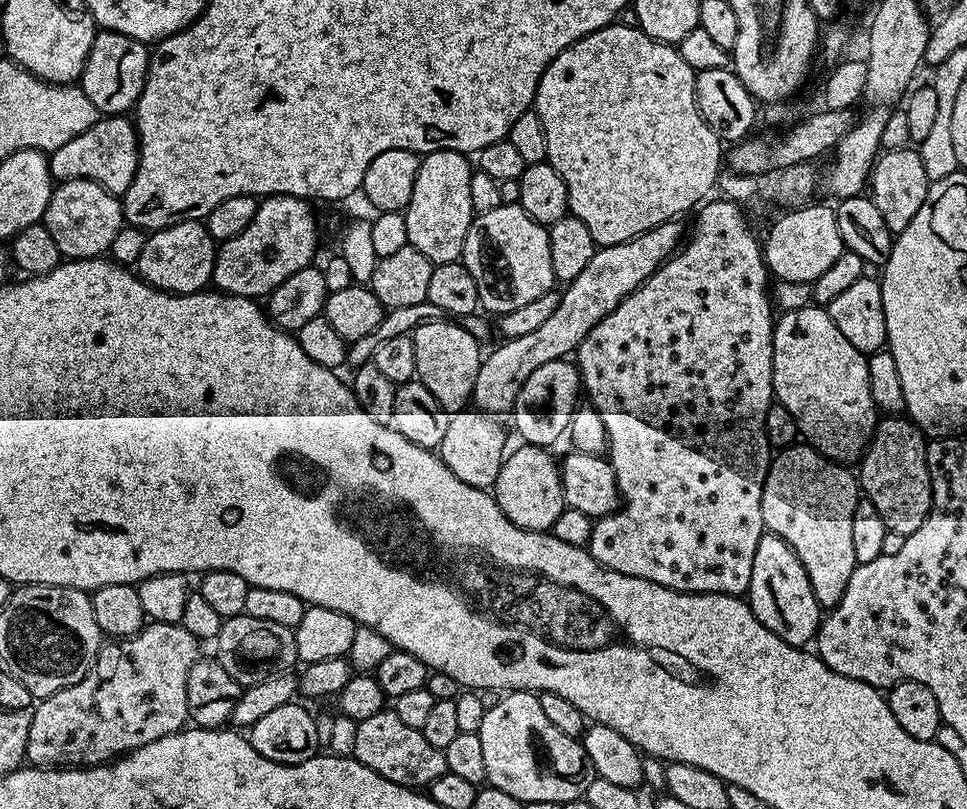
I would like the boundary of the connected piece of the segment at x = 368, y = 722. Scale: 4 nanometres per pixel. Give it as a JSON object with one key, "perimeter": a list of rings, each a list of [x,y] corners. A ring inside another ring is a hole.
{"perimeter":[[[394,710],[370,714],[370,718],[357,723],[352,756],[362,762],[362,766],[370,766],[370,770],[382,774],[382,778],[390,778],[390,782],[398,782],[398,786],[417,790],[427,789],[449,771],[444,749],[430,746],[420,729],[404,725]]]}

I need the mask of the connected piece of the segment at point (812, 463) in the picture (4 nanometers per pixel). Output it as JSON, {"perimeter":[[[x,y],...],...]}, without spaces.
{"perimeter":[[[797,442],[789,448],[779,449],[773,455],[762,490],[762,522],[765,529],[782,538],[782,542],[786,542],[790,550],[798,554],[798,562],[802,562],[806,578],[810,578],[810,590],[814,590],[814,598],[824,610],[833,608],[842,594],[846,594],[846,582],[850,582],[850,574],[857,565],[854,558],[853,523],[856,503],[862,498],[862,492],[857,477],[853,473],[851,476],[848,471],[845,465],[829,460],[807,443]]]}

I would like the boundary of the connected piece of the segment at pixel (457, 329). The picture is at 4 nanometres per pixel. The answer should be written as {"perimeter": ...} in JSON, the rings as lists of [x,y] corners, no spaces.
{"perimeter":[[[452,318],[426,321],[411,333],[414,342],[416,379],[438,398],[438,402],[449,414],[465,411],[469,407],[474,378],[478,378],[482,359],[481,341],[476,340],[464,329],[463,323]]]}

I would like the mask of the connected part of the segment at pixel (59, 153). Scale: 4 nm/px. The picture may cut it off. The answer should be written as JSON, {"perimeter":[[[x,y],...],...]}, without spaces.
{"perimeter":[[[105,115],[96,121],[90,130],[70,138],[66,146],[58,146],[50,154],[48,162],[53,181],[93,180],[101,184],[111,196],[123,197],[134,182],[134,174],[140,165],[140,138],[136,134],[136,125],[127,115]]]}

